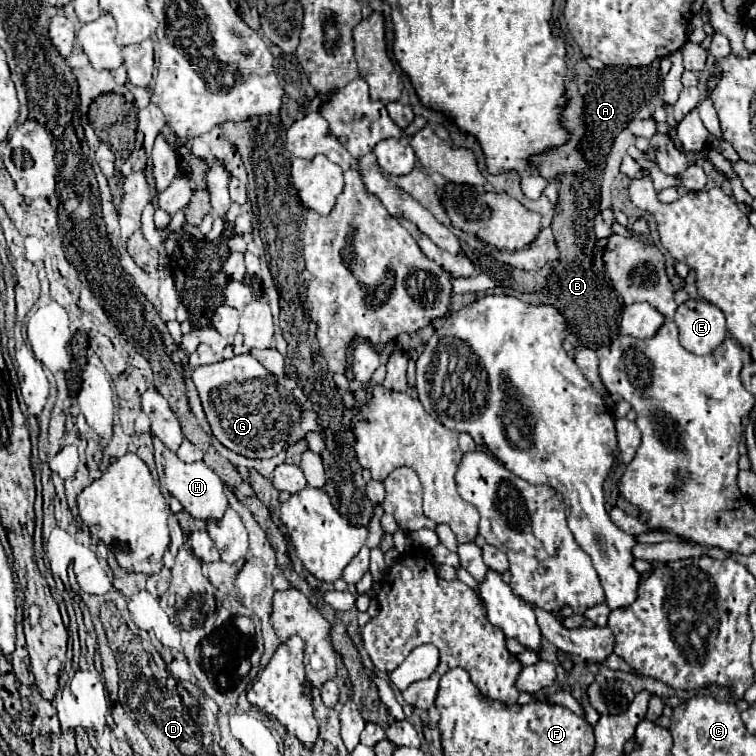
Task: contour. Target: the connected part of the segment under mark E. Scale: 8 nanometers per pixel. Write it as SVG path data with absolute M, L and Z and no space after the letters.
M689 299L675 313L681 345L695 355L711 353L727 337L725 315L709 301Z

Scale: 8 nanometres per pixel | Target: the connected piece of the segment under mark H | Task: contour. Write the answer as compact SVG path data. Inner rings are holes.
M153 437L155 445L155 463L157 463L157 473L159 473L159 483L169 495L181 501L183 509L189 511L193 517L199 519L209 519L209 517L221 517L225 511L227 499L223 495L223 481L209 469L203 461L197 463L185 463L181 461L173 451L169 451L157 437Z

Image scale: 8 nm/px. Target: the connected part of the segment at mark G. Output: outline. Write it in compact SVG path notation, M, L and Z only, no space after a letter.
M237 355L213 365L203 365L193 369L191 379L197 385L199 397L213 435L231 451L249 459L271 459L285 451L287 447L305 439L307 433L325 435L325 427L319 423L319 415L313 411L313 401L309 401L299 387L299 383L287 375L273 375L267 371L253 355Z

